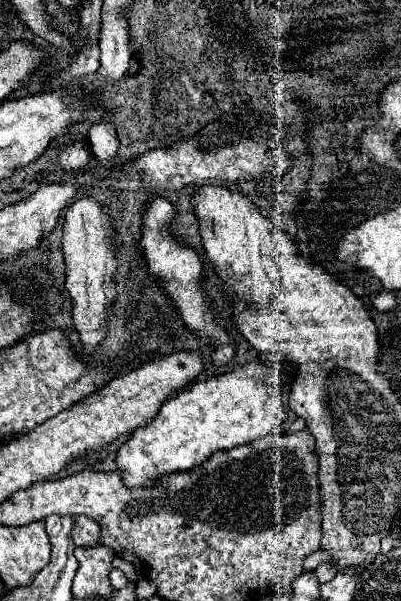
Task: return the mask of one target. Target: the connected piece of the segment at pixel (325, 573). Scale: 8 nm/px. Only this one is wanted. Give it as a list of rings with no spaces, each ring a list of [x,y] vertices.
[[[323,563],[323,565],[319,565],[319,567],[315,569],[315,573],[317,573],[319,581],[321,581],[321,583],[325,583],[325,581],[331,581],[331,579],[333,579],[333,577],[339,573],[339,569],[337,569],[337,565]]]

